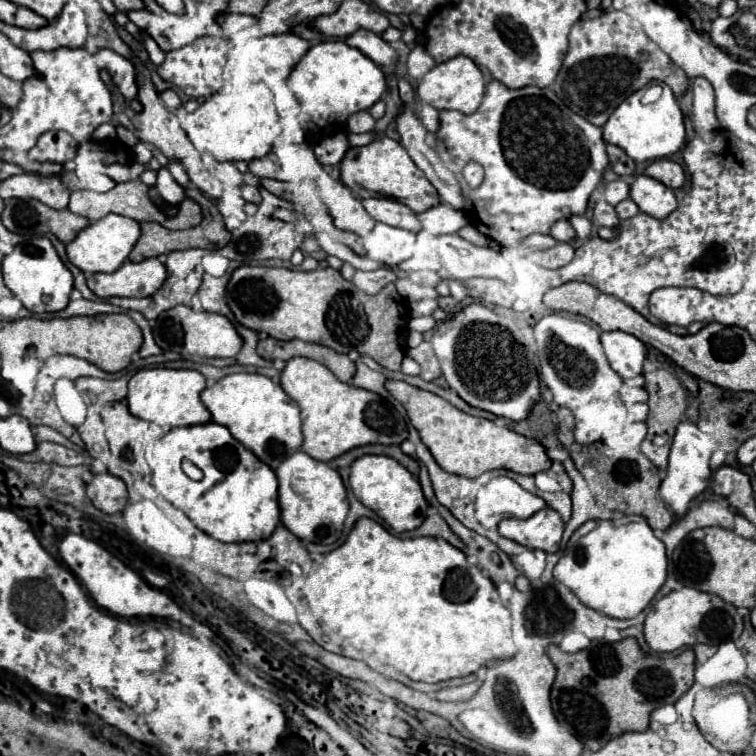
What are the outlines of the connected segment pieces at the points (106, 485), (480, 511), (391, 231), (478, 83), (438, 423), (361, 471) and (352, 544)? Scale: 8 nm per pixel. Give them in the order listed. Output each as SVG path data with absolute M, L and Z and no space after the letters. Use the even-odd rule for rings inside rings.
M109 472L93 476L93 480L87 484L87 496L95 508L107 514L121 512L129 502L125 482Z
M497 476L475 498L475 516L481 526L497 528L503 518L529 518L547 504L537 494L523 490L509 476Z
M377 222L377 226L363 240L367 256L385 264L401 264L413 256L415 234L403 228L393 228Z
M457 56L457 58L451 58L443 64L437 64L435 68L431 68L421 78L415 92L417 92L421 102L431 104L437 110L457 110L457 112L463 112L463 114L473 114L483 100L485 78L483 78L481 70L477 68L477 64L471 58Z
M387 380L385 388L405 406L411 424L417 428L423 444L431 450L437 464L451 474L465 478L477 478L487 470L511 470L517 474L537 474L551 466L551 460L543 448L533 438L527 438L515 430L497 426L493 420L475 418L459 408L451 406L437 394L419 390L407 382Z
M361 456L351 466L349 486L355 498L383 518L395 532L409 532L423 524L427 518L427 500L417 478L389 456Z
M359 518L343 546L325 554L323 564L307 576L303 586L321 624L347 638L355 648L371 652L383 664L419 682L441 682L475 674L491 660L517 654L511 634L511 612L503 606L489 576L471 566L465 554L443 538L397 538L371 518Z

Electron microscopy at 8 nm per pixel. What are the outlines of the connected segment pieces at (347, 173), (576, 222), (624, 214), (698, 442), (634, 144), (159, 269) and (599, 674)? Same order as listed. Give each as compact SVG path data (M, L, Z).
M377 138L367 146L349 148L341 162L341 180L355 196L359 196L359 188L365 188L369 192L377 192L379 196L397 200L405 206L409 206L415 213L422 213L433 206L441 204L441 198L435 190L435 186L421 174L421 170L413 164L407 150L393 138Z
M573 216L569 222L571 222L577 238L585 240L585 238L591 236L591 220L587 216Z
M631 198L623 200L615 210L617 210L617 216L619 216L621 220L627 220L627 218L633 218L635 214L639 214L639 208L637 208L637 204L635 204Z
M683 420L677 426L677 434L673 438L673 446L671 446L671 454L669 454L669 468L667 468L667 476L661 482L659 494L661 498L667 502L667 506L677 514L685 514L689 510L689 502L699 496L711 478L711 468L709 468L709 458L711 454L719 448L719 442L713 434L705 434L697 428L695 422L691 420Z
M663 84L663 94L655 104L641 104L641 94L645 90L647 90L647 86L643 86L641 90L633 92L629 98L625 98L615 108L615 112L609 116L607 124L603 126L603 140L623 148L627 152L627 156L631 156L636 163L671 156L685 142L683 112L679 108L675 94L669 90L669 86Z
M159 258L143 262L125 262L111 274L85 274L87 286L99 298L109 296L149 296L155 294L165 282L165 264Z
M635 638L613 644L595 640L577 654L567 654L551 644L547 654L557 668L551 690L553 712L559 724L589 750L599 750L605 742L625 732L645 732L649 728L651 712L665 704L675 704L695 680L693 650L685 650L675 658L657 658L645 654Z

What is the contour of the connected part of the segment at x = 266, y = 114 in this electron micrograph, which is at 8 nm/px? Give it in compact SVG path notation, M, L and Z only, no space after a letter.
M257 82L255 90L239 94L213 94L209 96L193 114L183 118L183 128L189 134L189 140L199 148L215 156L215 160L255 160L269 154L277 130L277 108L273 102L273 92Z

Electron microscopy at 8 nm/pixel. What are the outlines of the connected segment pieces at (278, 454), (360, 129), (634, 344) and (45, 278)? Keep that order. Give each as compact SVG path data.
M229 374L217 380L213 386L205 388L201 394L203 404L213 416L213 422L229 428L233 438L237 438L245 448L249 448L259 460L269 464L273 470L291 454L295 454L303 444L301 414L295 400L291 400L285 390L271 378L261 374Z
M361 110L361 112L355 112L349 116L345 128L347 132L353 132L353 134L363 134L363 132L371 132L375 126L375 118L367 112L367 110Z
M603 332L601 342L611 368L621 378L635 378L643 374L649 350L639 338L627 332Z
M45 236L17 244L15 250L3 260L3 278L5 278L5 286L23 302L27 310L35 314L59 312L67 308L69 294L73 290L73 274L61 262L55 246Z

